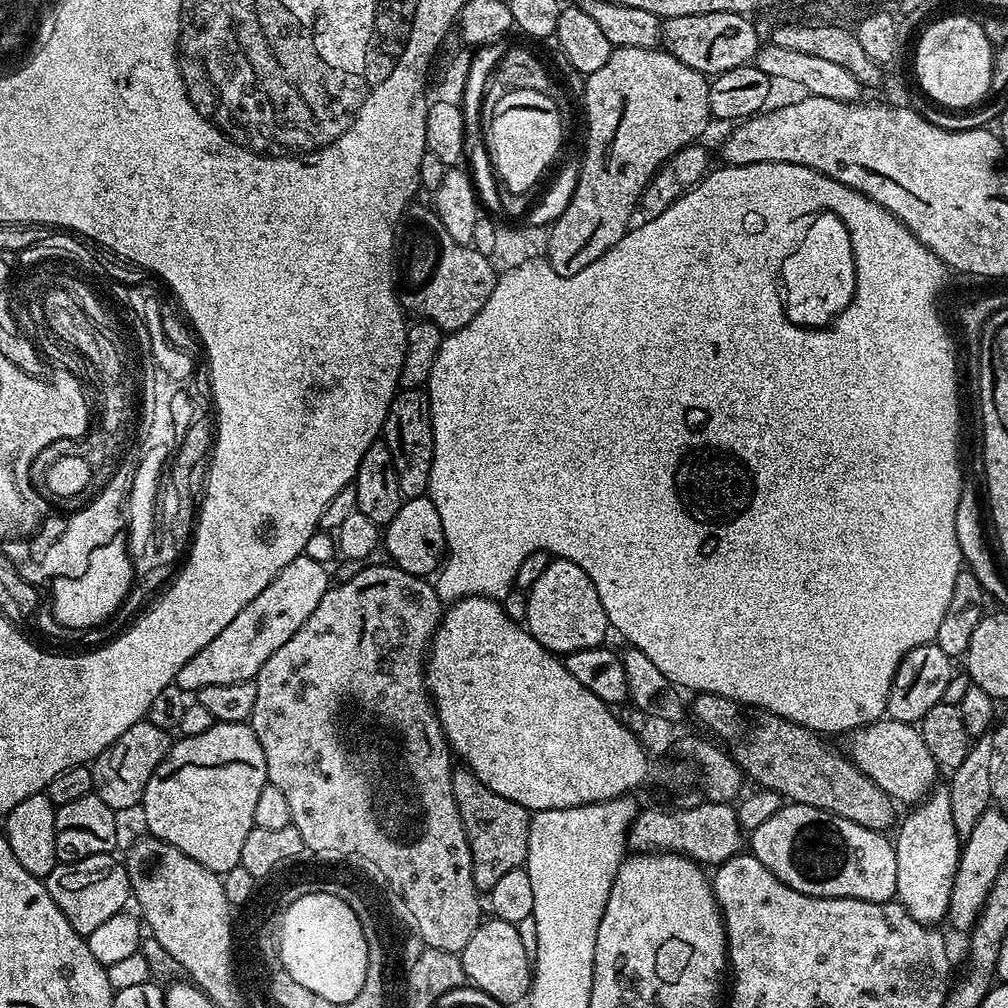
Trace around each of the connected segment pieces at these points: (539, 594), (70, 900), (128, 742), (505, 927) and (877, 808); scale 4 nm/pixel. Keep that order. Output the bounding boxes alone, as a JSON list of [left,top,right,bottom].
[[526,559,610,654],[46,854,132,938],[91,718,170,814],[458,919,533,1006],[690,692,897,833]]

